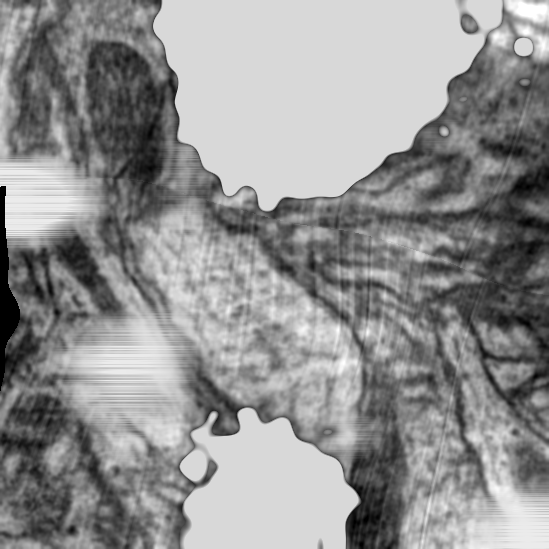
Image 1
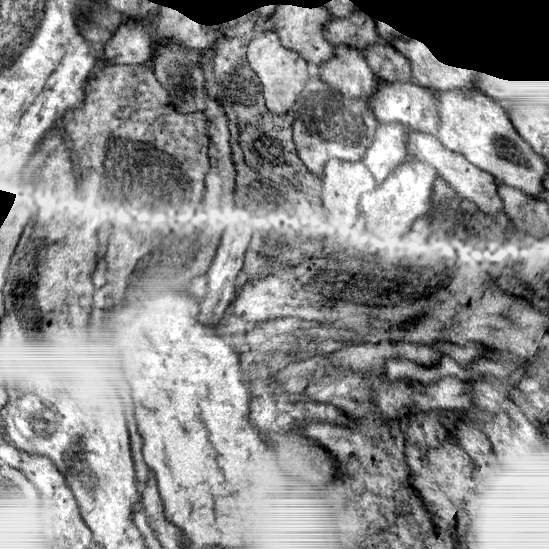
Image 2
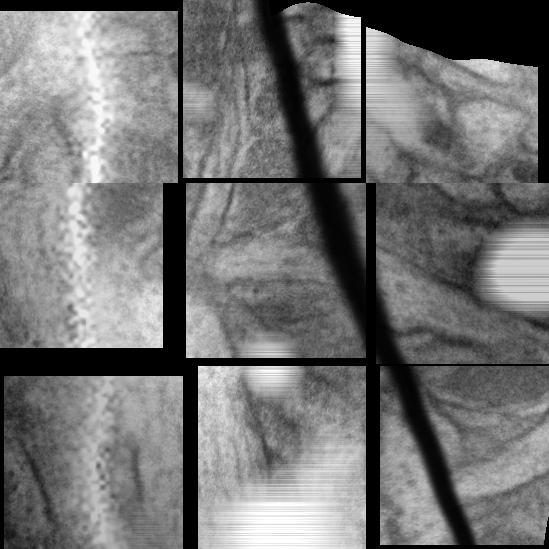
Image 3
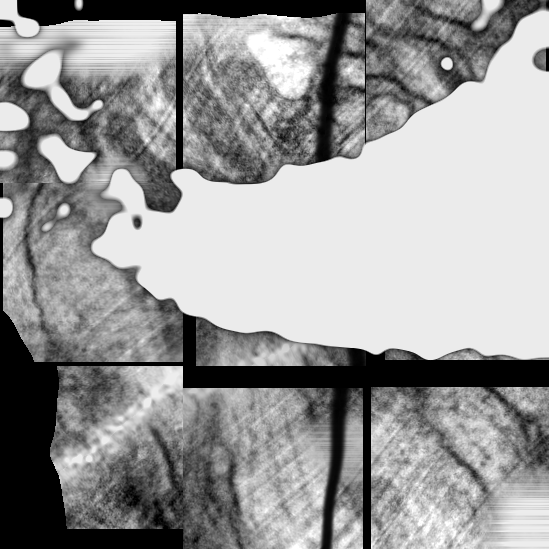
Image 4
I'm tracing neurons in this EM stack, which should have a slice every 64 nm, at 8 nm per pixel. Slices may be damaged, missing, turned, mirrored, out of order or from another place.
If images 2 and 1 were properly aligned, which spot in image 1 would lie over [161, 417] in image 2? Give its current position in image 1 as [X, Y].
[197, 320]

